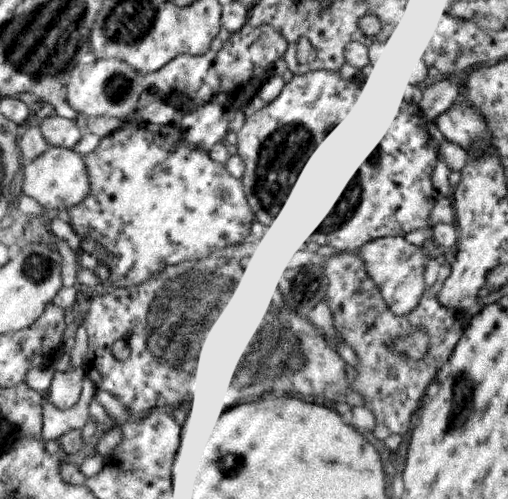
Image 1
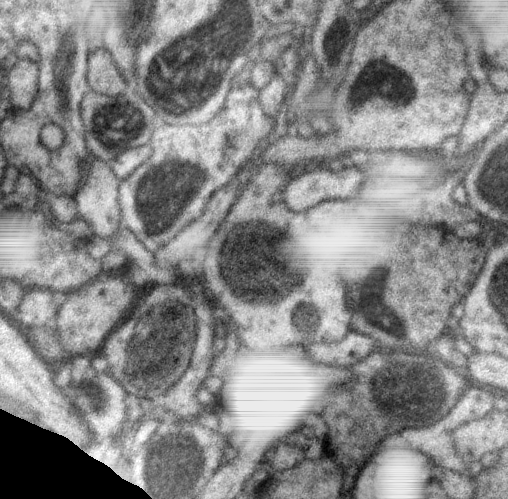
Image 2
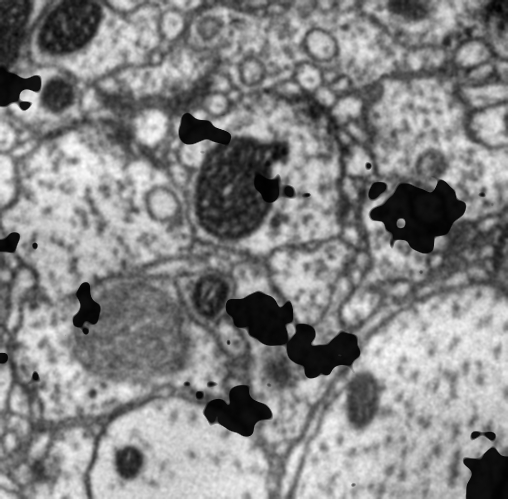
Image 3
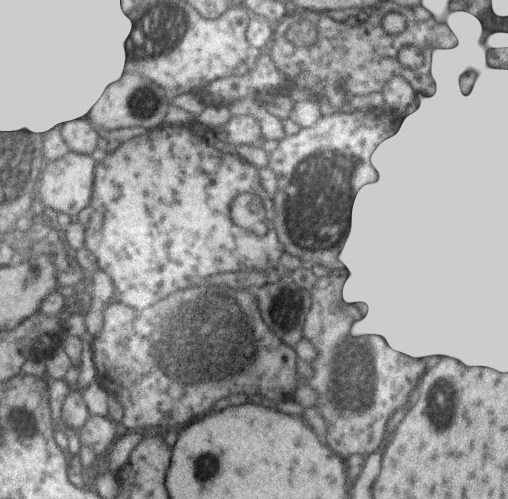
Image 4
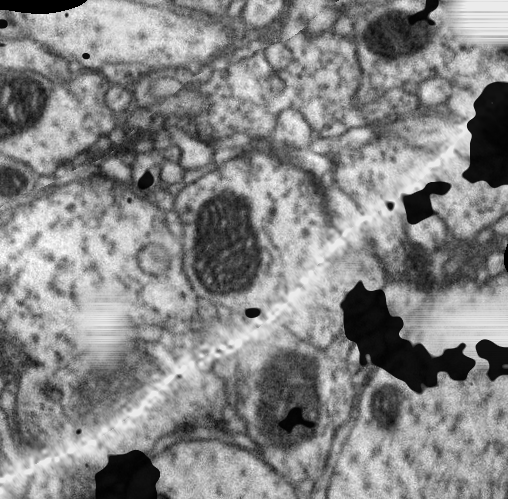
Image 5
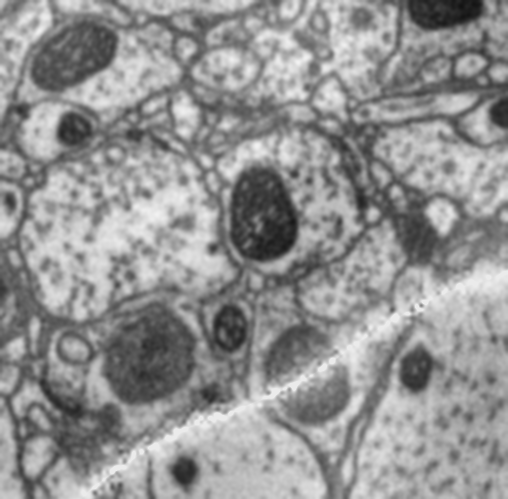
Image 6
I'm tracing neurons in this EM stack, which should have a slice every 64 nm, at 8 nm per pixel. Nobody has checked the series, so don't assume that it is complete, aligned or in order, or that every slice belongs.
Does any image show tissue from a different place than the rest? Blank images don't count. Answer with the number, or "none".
2

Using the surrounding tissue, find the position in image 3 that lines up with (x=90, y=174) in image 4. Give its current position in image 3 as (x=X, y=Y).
(x=6, y=171)

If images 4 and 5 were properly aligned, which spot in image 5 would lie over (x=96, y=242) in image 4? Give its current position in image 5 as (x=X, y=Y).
(x=7, y=309)

